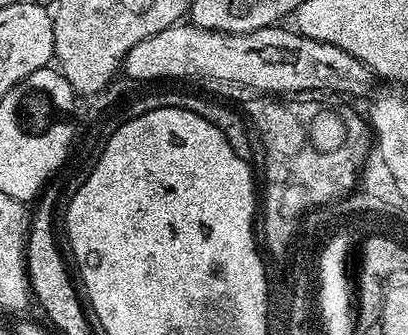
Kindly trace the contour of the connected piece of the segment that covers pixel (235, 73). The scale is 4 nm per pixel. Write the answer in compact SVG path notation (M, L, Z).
M178 24L135 44L123 60L123 74L137 82L149 82L152 78L206 78L215 84L229 83L265 96L305 96L308 90L330 90L333 94L346 94L349 98L368 99L374 93L375 75L367 64L355 60L333 44L311 40L298 34L296 29L284 30L283 27L278 24L246 34L228 34L204 30L192 24Z

